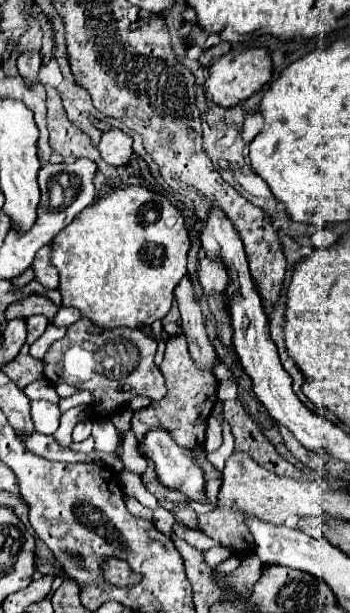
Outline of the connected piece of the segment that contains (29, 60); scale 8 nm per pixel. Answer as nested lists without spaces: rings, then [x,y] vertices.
[[[37,51],[31,53],[21,53],[17,59],[17,69],[19,77],[23,77],[25,85],[31,89],[33,85],[39,83],[39,69],[41,69],[41,55]]]

